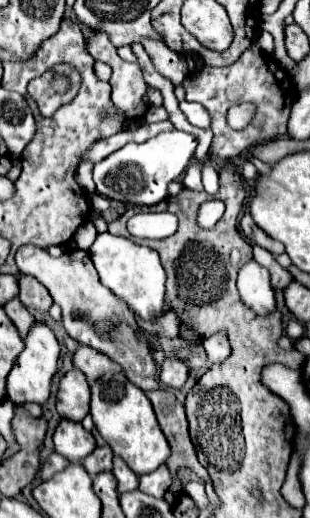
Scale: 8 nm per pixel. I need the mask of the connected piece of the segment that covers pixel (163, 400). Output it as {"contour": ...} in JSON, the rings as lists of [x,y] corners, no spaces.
{"contour":[[[156,390],[156,392],[146,394],[146,396],[150,398],[150,402],[154,406],[160,428],[162,428],[162,432],[164,432],[168,444],[170,444],[170,450],[172,450],[172,454],[166,460],[166,466],[172,470],[172,476],[174,476],[174,484],[170,488],[178,490],[178,492],[182,490],[182,484],[176,478],[176,470],[182,468],[182,466],[192,468],[204,480],[208,480],[208,474],[198,464],[194,444],[188,436],[188,420],[186,420],[186,414],[184,414],[184,406],[168,390]]]}

